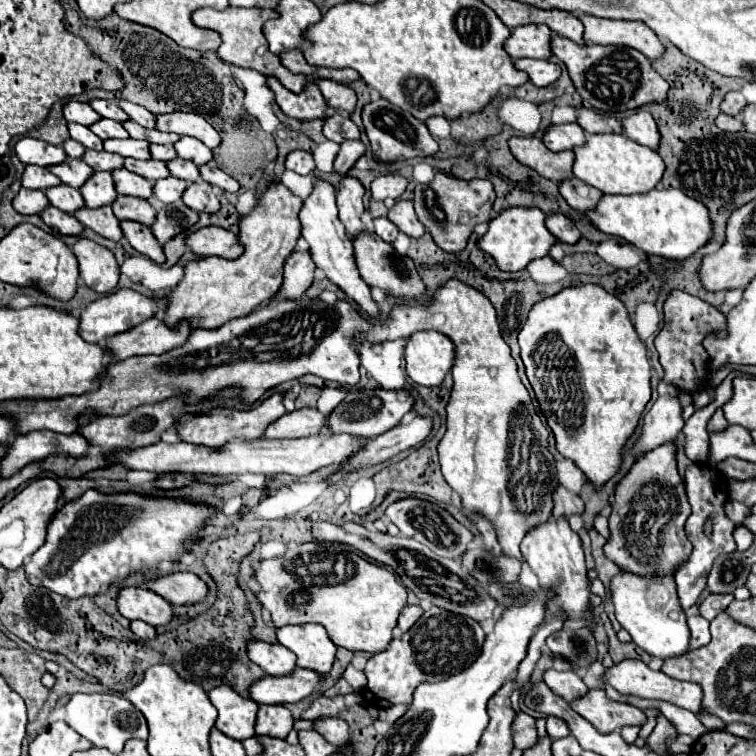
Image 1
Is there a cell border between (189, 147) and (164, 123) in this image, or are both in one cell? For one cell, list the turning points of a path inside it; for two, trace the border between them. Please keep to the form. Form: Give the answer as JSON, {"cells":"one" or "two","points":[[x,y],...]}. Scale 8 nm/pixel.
{"cells":"two","points":[[181,137],[185,135],[193,136],[194,138],[200,140],[200,142],[203,142],[206,146],[208,146],[208,148],[212,149]]}

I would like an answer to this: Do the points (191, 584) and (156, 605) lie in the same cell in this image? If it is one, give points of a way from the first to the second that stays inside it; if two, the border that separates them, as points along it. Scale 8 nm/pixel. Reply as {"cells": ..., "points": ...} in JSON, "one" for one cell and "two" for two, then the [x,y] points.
{"cells":"two","points":[[145,586],[152,590],[152,592],[162,596],[170,604],[173,604],[173,607],[176,609]]}

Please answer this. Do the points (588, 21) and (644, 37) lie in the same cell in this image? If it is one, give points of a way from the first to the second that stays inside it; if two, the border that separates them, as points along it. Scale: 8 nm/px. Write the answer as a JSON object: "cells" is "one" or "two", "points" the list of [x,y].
{"cells":"one","points":[[612,36]]}

